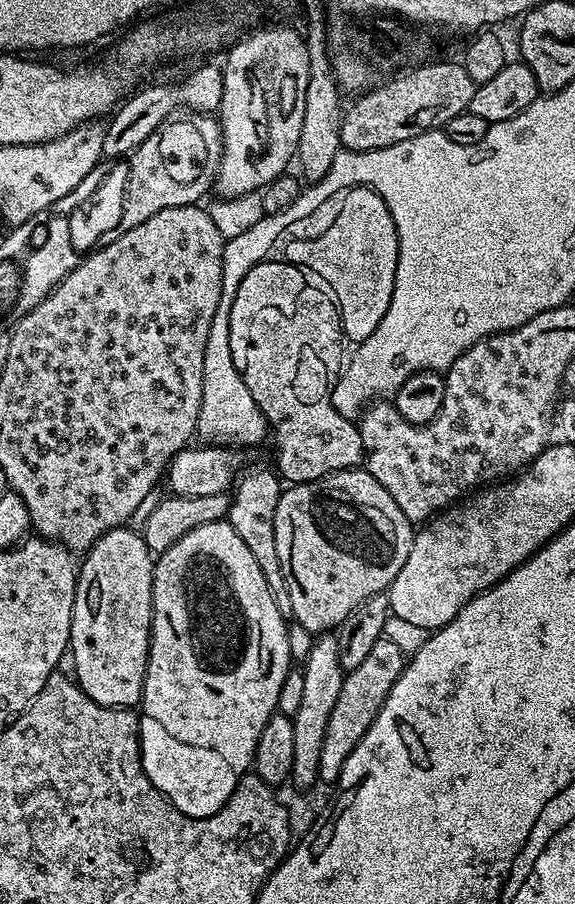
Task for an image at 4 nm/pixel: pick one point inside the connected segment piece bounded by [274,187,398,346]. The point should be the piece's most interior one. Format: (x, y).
(355, 257)

